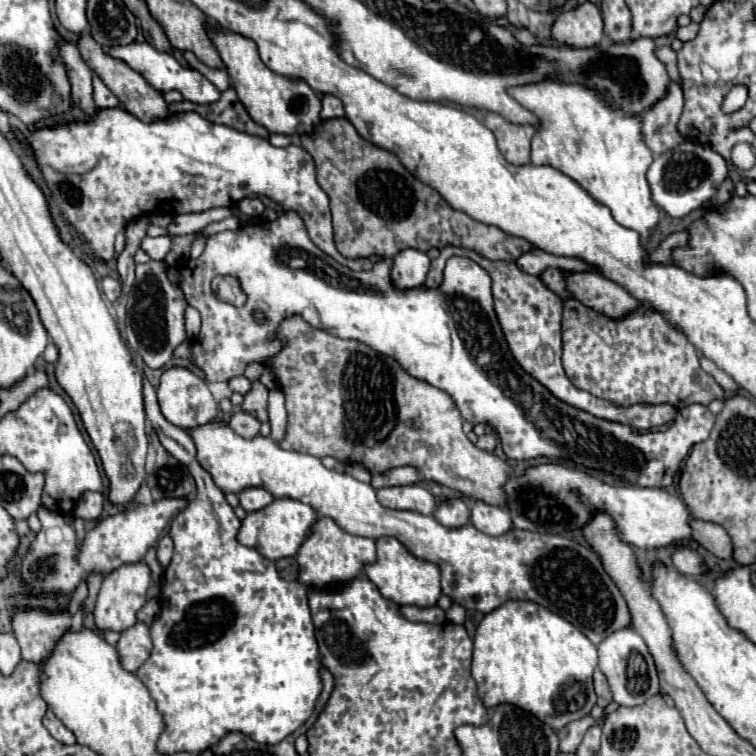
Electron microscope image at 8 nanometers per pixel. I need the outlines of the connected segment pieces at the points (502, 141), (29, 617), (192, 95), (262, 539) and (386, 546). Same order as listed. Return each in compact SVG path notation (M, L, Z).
M497 113L485 115L485 125L493 131L501 155L515 165L527 165L531 153L531 137L535 127L531 125L511 125Z
M17 611L13 615L13 629L23 659L31 663L47 661L69 625L71 615L67 611L57 615L45 611Z
M135 41L135 43L125 45L125 47L112 47L107 53L114 58L125 61L135 71L141 71L141 73L147 71L147 83L151 83L151 87L155 87L161 93L175 89L183 95L183 99L187 99L191 103L199 103L199 105L201 103L215 103L215 99L219 99L219 95L221 95L199 71L183 67L173 55L167 55L163 51L155 51L155 47L151 47L149 43Z
M287 497L273 499L273 503L269 503L267 507L247 513L247 517L241 521L241 529L239 529L237 539L245 547L257 549L267 559L275 561L275 559L281 559L281 557L291 557L291 555L297 553L299 545L307 537L315 519L317 519L317 513L301 501L287 499Z
M381 537L377 539L377 559L363 567L365 575L377 585L381 595L399 605L415 605L421 609L433 607L441 597L441 573L437 565L417 559L415 555L407 553L405 547L395 537Z

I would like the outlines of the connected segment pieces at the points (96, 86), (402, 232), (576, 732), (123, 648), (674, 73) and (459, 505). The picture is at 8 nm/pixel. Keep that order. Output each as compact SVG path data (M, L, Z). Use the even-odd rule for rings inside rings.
M95 75L93 77L93 99L99 109L117 109L121 107L119 99L105 87L105 83Z
M345 117L323 121L315 129L313 137L307 137L307 135L301 137L301 145L313 157L317 167L317 183L331 199L335 245L337 245L337 251L347 259L371 257L371 255L391 259L407 247L429 251L431 247L443 249L445 245L457 245L457 247L473 249L491 261L497 261L497 259L517 261L523 253L529 253L535 249L533 243L521 237L507 235L499 227L479 223L471 219L467 213L453 209L435 189L431 189L429 185L419 181L413 173L409 173L391 151L381 149L371 141L365 141Z
M585 715L583 719L571 721L567 727L563 727L563 731L559 731L559 747L565 753L575 753L575 749L579 747L585 731L593 725L599 725L597 719L593 719L591 715Z
M135 623L127 631L121 633L121 639L117 641L117 653L121 665L135 673L145 659L151 655L151 637L149 637L149 627L145 623Z
M657 47L655 53L657 53L657 57L665 63L667 71L669 71L669 77L671 77L675 83L683 85L683 79L681 79L679 71L677 71L677 53L675 53L671 47Z
M449 499L439 505L435 519L439 519L439 523L443 523L445 527L463 527L471 519L471 509L463 499Z

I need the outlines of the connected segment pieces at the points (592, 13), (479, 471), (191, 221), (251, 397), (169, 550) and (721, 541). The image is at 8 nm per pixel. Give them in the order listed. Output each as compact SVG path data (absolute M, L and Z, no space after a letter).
M591 1L565 11L555 19L551 27L551 37L561 45L571 47L593 47L603 39L603 19L597 5Z
M301 315L283 319L277 329L277 339L283 341L285 347L265 361L265 365L273 371L279 389L285 393L289 425L287 435L281 441L283 449L313 457L335 457L345 463L363 463L373 475L395 467L413 465L423 473L425 479L461 491L475 501L499 507L509 505L503 483L517 473L505 459L477 449L467 439L461 429L461 413L447 393L407 375L395 359L373 351L365 343L339 339L323 329L311 327Z
M217 207L217 209L209 209L205 213L187 213L187 215L177 215L173 219L173 225L169 225L169 231L175 235L185 235L185 233L195 233L201 231L205 225L213 223L213 221L221 221L225 217L229 217L231 211L225 207Z
M253 381L251 391L245 395L245 401L241 405L243 411L251 413L259 421L267 421L267 387L259 381Z
M165 533L157 543L157 559L163 567L167 567L171 561L171 555L173 555L173 539L169 537L169 533Z
M693 521L693 539L699 541L709 553L721 559L731 559L731 537L723 527L705 521Z

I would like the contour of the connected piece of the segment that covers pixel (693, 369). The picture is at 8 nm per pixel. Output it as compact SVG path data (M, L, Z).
M577 299L563 301L563 367L567 377L595 397L613 401L615 405L633 403L669 403L675 409L699 403L709 405L713 399L723 399L723 389L699 367L697 349L687 341L683 333L677 333L669 323L653 309L639 309L619 321L613 321L601 313L583 307Z

